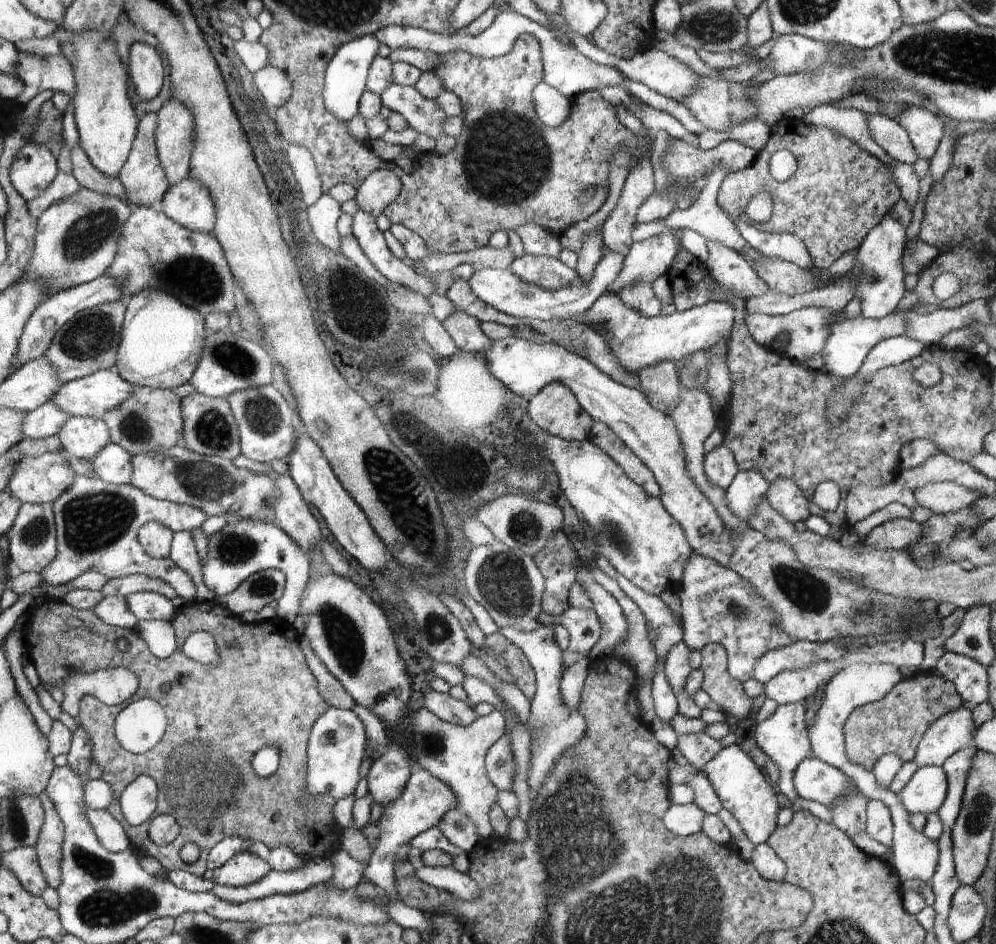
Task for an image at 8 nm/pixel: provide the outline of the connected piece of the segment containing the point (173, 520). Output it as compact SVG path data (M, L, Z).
M77 475L72 486L56 499L52 508L58 541L56 558L39 572L46 584L63 585L88 571L99 572L107 579L141 574L168 582L174 592L184 598L186 604L197 601L196 584L192 576L176 566L170 557L148 556L142 550L137 534L139 528L150 521L174 527L201 527L209 516L200 508L152 498L131 484L112 485L98 478L80 475Z

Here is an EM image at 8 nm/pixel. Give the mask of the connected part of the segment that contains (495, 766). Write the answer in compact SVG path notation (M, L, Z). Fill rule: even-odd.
M504 730L504 736L494 742L485 756L488 778L498 790L512 790L510 788L512 776L514 776L512 756L514 754L512 754L512 748L510 748L510 736L508 736L508 730Z

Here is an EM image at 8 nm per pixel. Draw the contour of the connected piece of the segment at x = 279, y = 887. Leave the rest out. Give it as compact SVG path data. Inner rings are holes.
M328 856L315 857L304 866L291 871L272 870L257 882L247 886L215 884L212 892L230 904L243 904L248 900L262 900L274 894L295 894L304 889L330 880L334 866Z

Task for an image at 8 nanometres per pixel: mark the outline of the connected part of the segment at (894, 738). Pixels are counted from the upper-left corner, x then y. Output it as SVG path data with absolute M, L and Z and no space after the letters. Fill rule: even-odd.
M921 671L890 689L880 702L873 702L855 708L844 723L845 753L848 762L873 770L876 760L885 753L898 756L902 762L910 762L916 756L918 743L924 732L940 716L963 706L953 682L940 678L932 671Z

